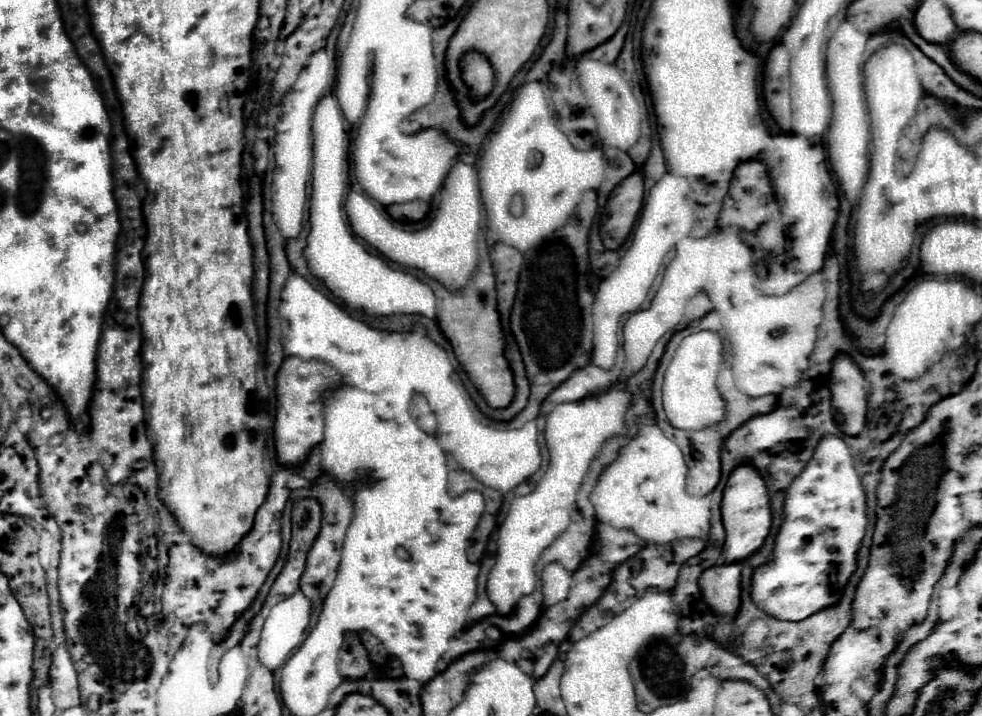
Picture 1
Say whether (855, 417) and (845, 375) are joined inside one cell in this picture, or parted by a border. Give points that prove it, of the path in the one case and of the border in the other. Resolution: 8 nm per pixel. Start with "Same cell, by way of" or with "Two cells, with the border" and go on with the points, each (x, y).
Same cell, by way of (851, 396)

